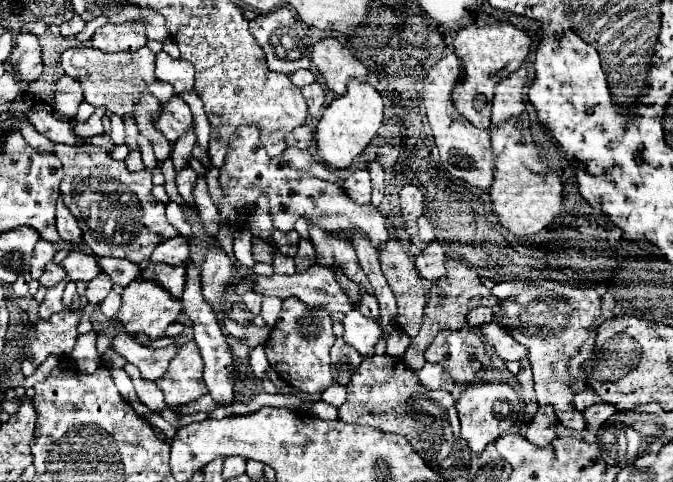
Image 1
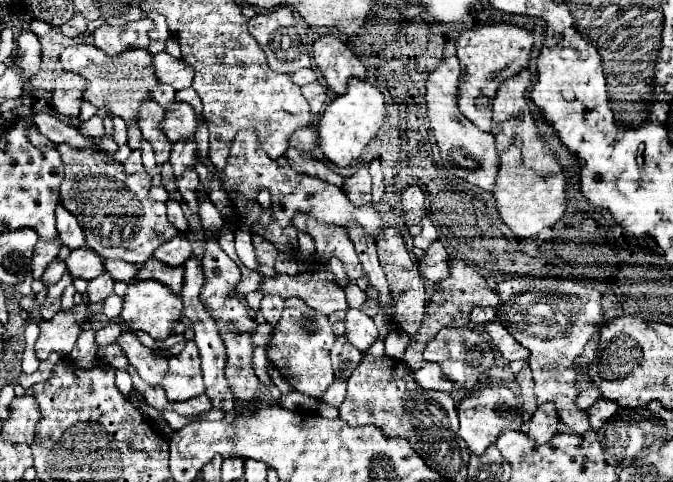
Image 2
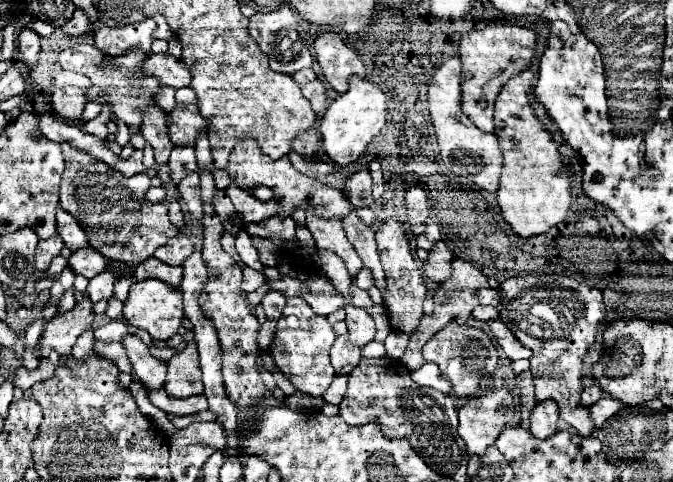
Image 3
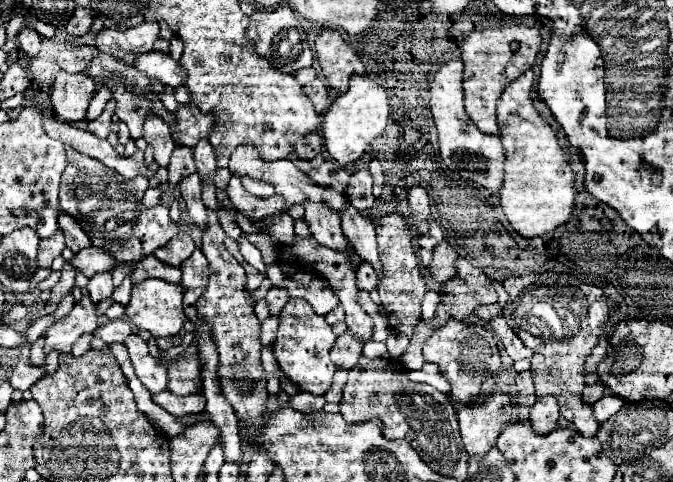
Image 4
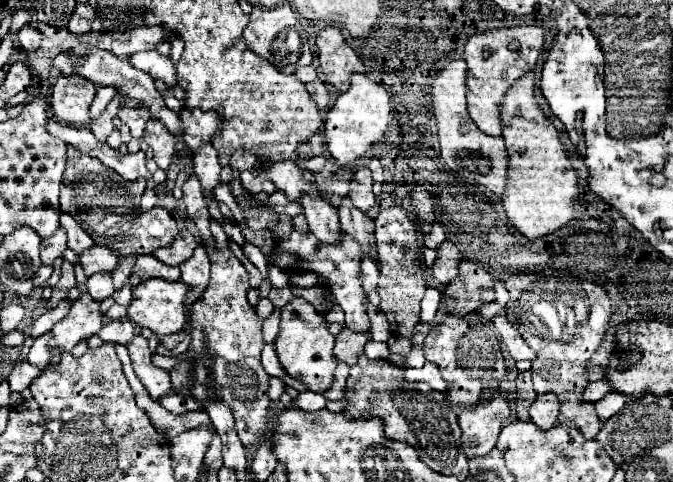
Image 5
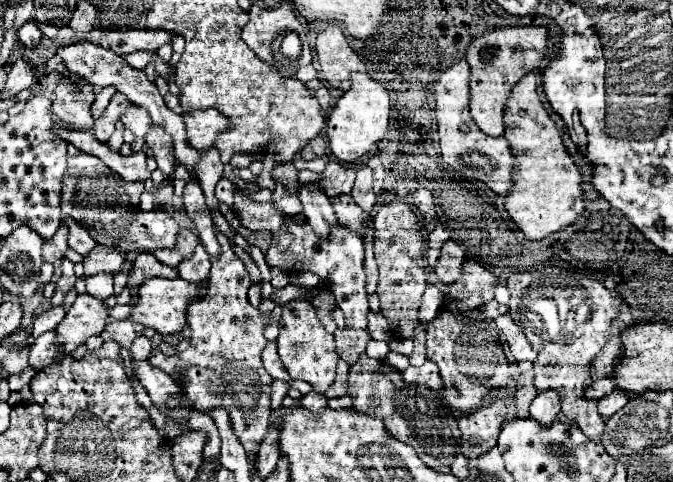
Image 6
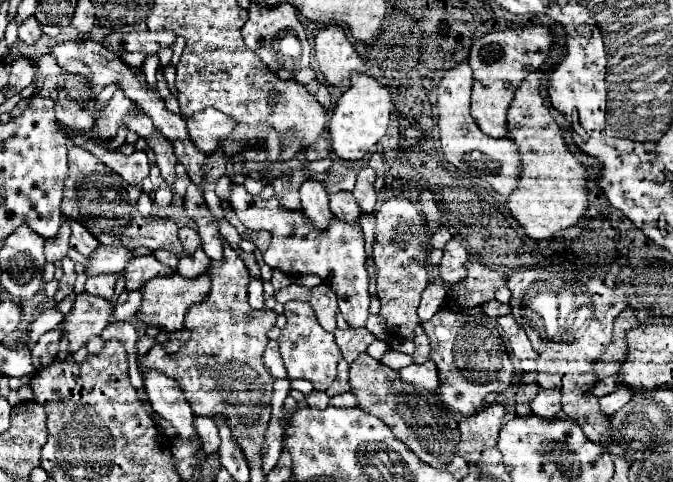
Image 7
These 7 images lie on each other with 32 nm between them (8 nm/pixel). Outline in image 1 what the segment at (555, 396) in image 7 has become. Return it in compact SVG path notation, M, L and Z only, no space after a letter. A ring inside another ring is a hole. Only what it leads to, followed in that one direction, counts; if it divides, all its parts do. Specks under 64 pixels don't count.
M540 406L532 422L528 424L524 438L536 446L546 446L556 438L556 424L558 422L554 420L554 410L550 410L550 406Z

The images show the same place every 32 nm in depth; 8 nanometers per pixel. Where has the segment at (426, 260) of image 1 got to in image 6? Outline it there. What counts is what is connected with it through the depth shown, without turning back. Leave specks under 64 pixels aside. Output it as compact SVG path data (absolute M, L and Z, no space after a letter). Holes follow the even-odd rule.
M446 240L440 250L440 260L434 266L434 272L442 284L452 284L462 276L460 260L464 260L464 254L460 252L460 246L452 240Z

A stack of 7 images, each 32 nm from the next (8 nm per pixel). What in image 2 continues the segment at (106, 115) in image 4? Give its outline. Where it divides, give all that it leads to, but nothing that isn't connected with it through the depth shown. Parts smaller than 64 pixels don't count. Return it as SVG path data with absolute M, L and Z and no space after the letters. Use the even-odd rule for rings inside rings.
M98 108L98 112L90 118L90 120L86 120L86 122L80 122L78 124L78 132L82 132L82 136L104 136L104 118L106 118L106 108Z

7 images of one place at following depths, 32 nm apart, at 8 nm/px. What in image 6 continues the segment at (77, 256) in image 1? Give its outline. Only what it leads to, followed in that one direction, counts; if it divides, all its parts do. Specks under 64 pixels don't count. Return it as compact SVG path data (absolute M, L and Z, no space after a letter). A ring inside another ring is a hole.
M98 244L92 252L88 252L84 256L82 264L84 264L84 274L86 276L94 276L98 272L116 274L124 264L124 252L118 252L118 248Z

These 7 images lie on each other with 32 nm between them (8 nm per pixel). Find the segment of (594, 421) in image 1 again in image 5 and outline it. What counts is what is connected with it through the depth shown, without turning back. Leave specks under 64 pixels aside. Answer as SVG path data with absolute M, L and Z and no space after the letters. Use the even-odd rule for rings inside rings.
M610 392L610 394L606 394L602 400L598 400L598 402L594 404L594 408L596 408L598 418L604 422L604 420L608 420L610 416L614 416L624 404L626 404L626 398L624 398L624 396L618 396L618 392Z

